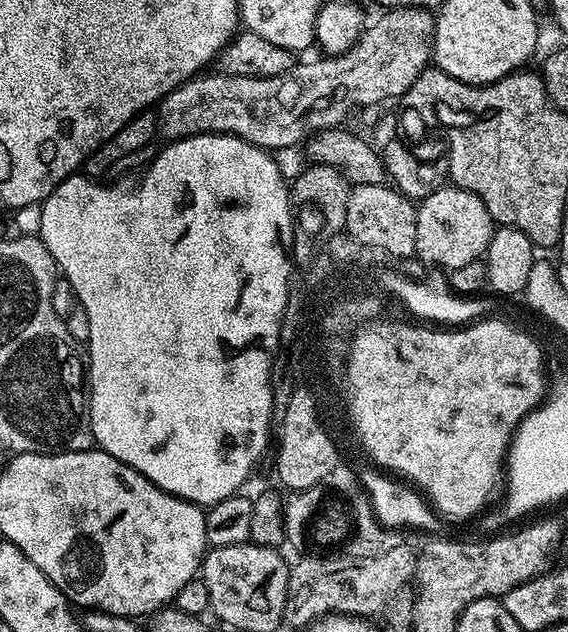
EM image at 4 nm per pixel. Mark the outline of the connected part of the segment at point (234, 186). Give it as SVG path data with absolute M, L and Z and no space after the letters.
M201 134L192 135L177 141L170 141L162 145L163 148L157 154L157 159L145 170L138 186L100 186L100 181L94 180L84 173L77 172L65 178L54 188L44 202L40 203L41 231L39 237L41 242L51 252L53 261L57 263L57 269L71 284L73 297L87 312L90 324L90 338L87 343L89 358L87 354L87 405L89 407L89 423L93 429L94 443L100 449L105 450L111 456L115 456L123 464L135 468L144 478L150 478L160 490L166 490L169 494L176 494L178 498L184 498L187 502L196 502L202 508L214 506L219 500L227 500L231 495L238 493L241 486L249 478L249 473L257 466L257 461L265 454L265 449L271 446L271 430L269 425L274 425L275 410L273 414L273 366L280 344L280 324L283 320L284 308L287 304L288 294L291 291L289 284L289 270L291 271L291 250L293 245L293 214L289 211L289 186L287 180L279 172L276 157L270 151L261 149L247 140L239 139L229 134Z

